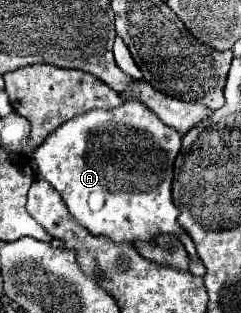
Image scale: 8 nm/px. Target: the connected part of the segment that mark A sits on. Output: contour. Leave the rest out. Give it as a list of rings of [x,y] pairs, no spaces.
[[[123,103],[121,107],[115,107],[115,109],[109,109],[109,111],[103,111],[103,109],[95,109],[95,111],[89,111],[89,113],[83,113],[79,117],[73,117],[71,121],[67,121],[65,125],[57,127],[45,141],[43,145],[31,155],[31,167],[35,169],[37,177],[39,179],[45,179],[51,183],[51,187],[63,197],[69,213],[89,231],[89,233],[95,233],[95,235],[101,235],[113,243],[129,243],[129,245],[135,245],[137,241],[141,243],[147,243],[147,241],[153,241],[155,237],[159,235],[181,235],[185,233],[185,229],[179,225],[177,217],[179,217],[179,209],[173,205],[173,197],[171,197],[171,183],[173,183],[173,163],[175,163],[175,157],[181,149],[181,135],[171,129],[169,125],[165,125],[151,109],[147,109],[143,103]]]

